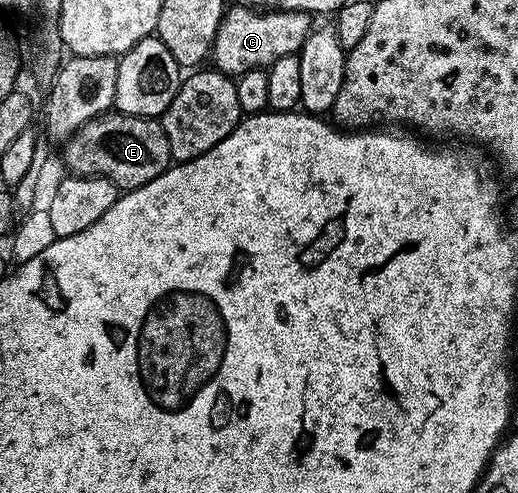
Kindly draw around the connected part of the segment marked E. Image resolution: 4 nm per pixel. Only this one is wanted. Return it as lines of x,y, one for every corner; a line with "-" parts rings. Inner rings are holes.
115,109
86,121
62,144
64,163
73,175
97,175
109,179
124,191
154,181
163,171
173,166
170,141
164,132
163,122
156,117
123,115

